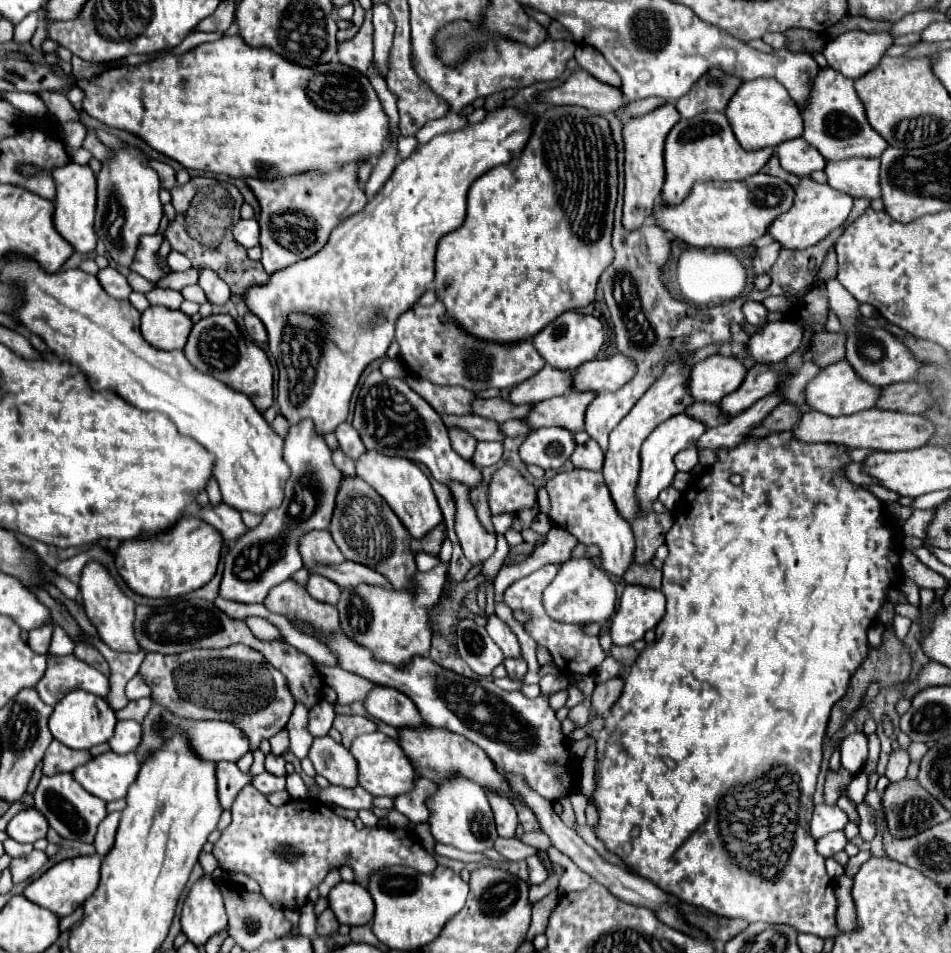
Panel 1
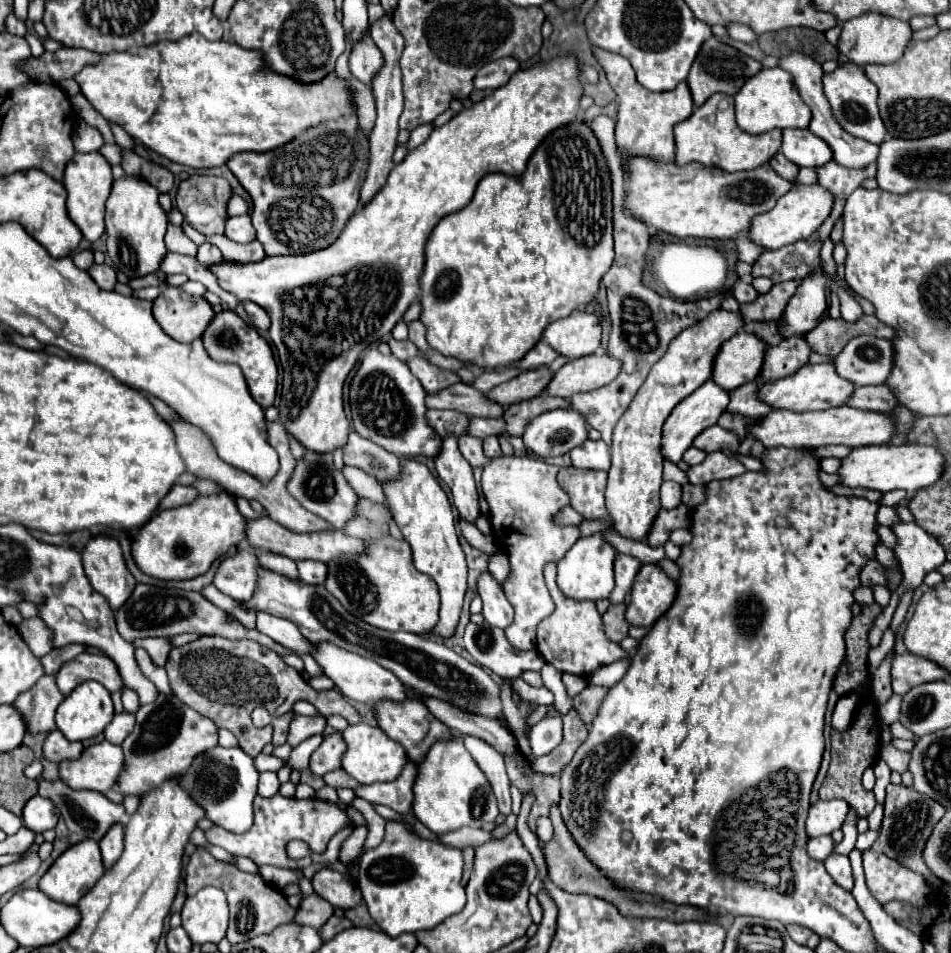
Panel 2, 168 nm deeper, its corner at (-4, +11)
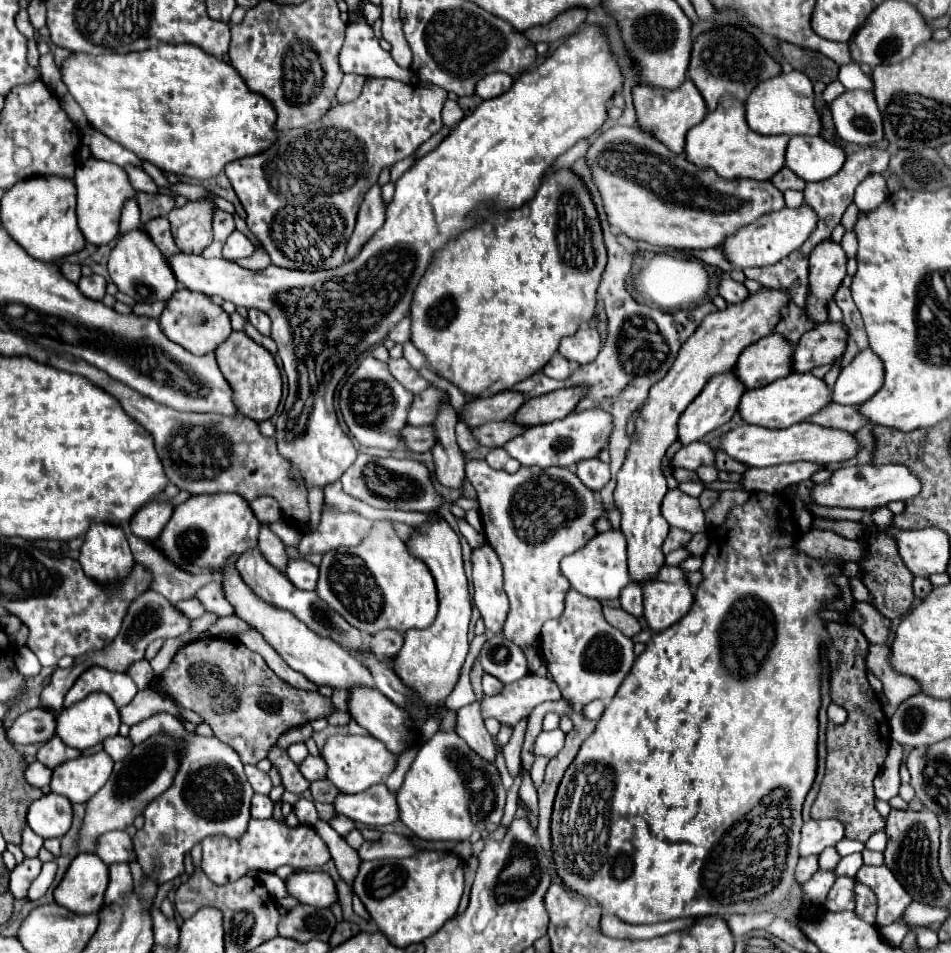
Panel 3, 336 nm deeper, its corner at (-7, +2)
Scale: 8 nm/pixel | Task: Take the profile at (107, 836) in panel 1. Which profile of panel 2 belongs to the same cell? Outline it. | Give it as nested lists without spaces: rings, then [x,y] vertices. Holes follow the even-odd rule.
[[[117,824],[117,828],[111,828],[105,838],[99,842],[101,846],[101,854],[103,854],[103,864],[109,870],[119,856],[123,854],[123,828]]]

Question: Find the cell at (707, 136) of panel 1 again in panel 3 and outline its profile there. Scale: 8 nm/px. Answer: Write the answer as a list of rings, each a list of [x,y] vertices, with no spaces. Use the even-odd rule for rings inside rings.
[[[724,95],[720,105],[704,117],[702,123],[692,127],[686,135],[686,159],[700,169],[714,169],[722,179],[770,179],[776,171],[784,167],[784,151],[788,135],[764,137],[748,129],[744,117],[744,103],[732,95]]]

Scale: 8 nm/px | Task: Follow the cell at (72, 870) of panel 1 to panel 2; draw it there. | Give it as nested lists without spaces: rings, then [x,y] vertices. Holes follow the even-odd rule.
[[[83,840],[75,846],[71,846],[69,850],[65,850],[55,862],[53,866],[47,870],[47,874],[41,878],[39,882],[39,890],[43,890],[45,894],[49,894],[49,898],[57,900],[57,902],[65,902],[69,906],[77,906],[77,902],[81,900],[83,894],[87,894],[97,880],[103,876],[105,868],[101,862],[101,850],[99,844],[93,840]]]

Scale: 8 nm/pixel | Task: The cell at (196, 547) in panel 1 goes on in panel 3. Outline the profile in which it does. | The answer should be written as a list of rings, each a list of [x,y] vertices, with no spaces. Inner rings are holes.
[[[216,493],[212,497],[190,497],[178,505],[172,519],[158,537],[160,551],[178,567],[198,565],[206,569],[220,569],[236,553],[242,555],[258,545],[260,521],[254,517],[248,501],[236,493]]]

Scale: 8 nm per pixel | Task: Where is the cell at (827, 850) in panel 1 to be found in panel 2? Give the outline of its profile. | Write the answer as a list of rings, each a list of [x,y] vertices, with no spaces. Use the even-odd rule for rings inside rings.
[[[821,836],[821,838],[817,838],[817,840],[809,840],[809,844],[807,844],[807,854],[809,854],[809,858],[823,862],[823,860],[831,854],[833,846],[835,846],[835,844],[833,844],[831,836]]]

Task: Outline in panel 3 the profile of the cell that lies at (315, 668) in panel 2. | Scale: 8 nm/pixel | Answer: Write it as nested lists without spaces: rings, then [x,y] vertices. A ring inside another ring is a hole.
[[[196,597],[188,599],[188,601],[180,601],[176,607],[190,619],[198,619],[204,615],[204,605],[200,605],[200,601],[196,601]]]

